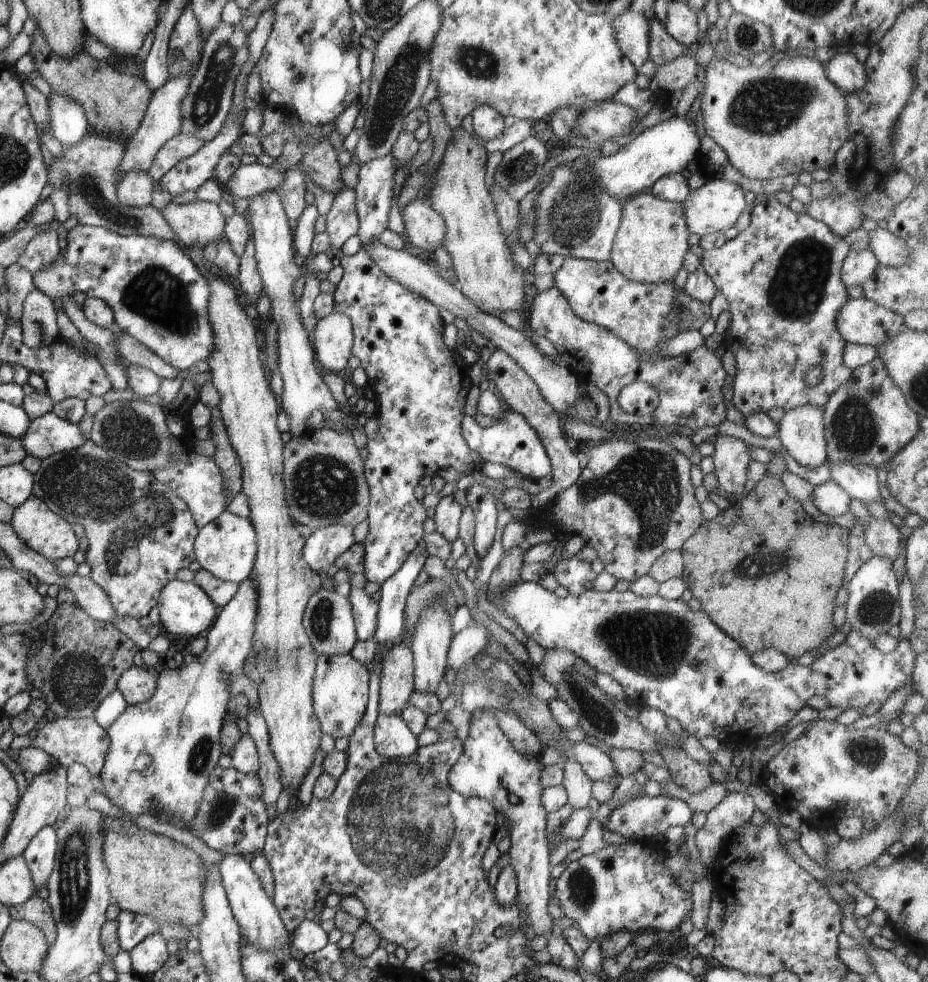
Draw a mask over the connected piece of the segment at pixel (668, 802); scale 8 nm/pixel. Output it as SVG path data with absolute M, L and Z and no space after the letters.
M646 794L634 797L625 805L611 811L608 820L603 823L605 831L610 830L614 834L622 834L628 840L644 842L654 840L656 835L664 835L670 826L686 826L690 823L694 813L692 809L681 799L660 794L650 797Z

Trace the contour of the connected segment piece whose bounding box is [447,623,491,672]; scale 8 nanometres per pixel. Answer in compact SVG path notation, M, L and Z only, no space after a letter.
M476 623L474 626L468 625L454 635L449 646L447 670L458 672L464 662L469 658L475 657L478 652L483 652L488 644L488 635L491 634L486 630L486 627Z

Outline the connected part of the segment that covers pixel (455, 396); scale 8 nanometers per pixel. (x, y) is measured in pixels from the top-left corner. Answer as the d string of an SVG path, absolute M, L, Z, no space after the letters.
M390 154L376 160L368 161L366 164L360 165L359 175L358 175L358 183L356 187L353 188L355 190L355 199L356 199L356 208L359 216L359 229L358 236L361 240L362 248L354 255L342 255L338 254L336 257L336 262L340 264L344 270L343 277L338 285L335 286L335 291L333 292L333 299L335 300L334 305L334 313L340 313L341 315L347 316L353 324L353 345L351 348L352 356L356 356L358 360L361 362L362 368L366 371L367 374L367 386L373 391L375 395L375 402L377 403L377 418L380 420L378 434L375 438L372 438L367 442L368 449L368 458L364 463L364 474L366 477L366 482L369 488L370 500L368 507L368 524L369 524L369 533L366 536L366 539L363 541L365 546L364 553L364 574L366 580L368 582L376 582L376 584L382 584L385 580L388 580L395 572L398 572L398 569L406 562L406 559L409 557L409 554L416 548L416 545L421 542L423 534L423 524L426 522L428 514L426 512L428 509L416 499L414 495L414 488L418 485L418 482L422 480L424 476L436 476L438 470L444 470L444 468L455 468L460 472L466 472L467 468L472 468L474 464L476 467L471 471L473 474L474 471L481 471L484 463L482 462L482 457L474 452L464 440L462 431L461 431L461 422L465 417L464 414L464 404L466 400L466 396L472 388L473 384L470 379L470 375L468 375L471 365L466 363L464 359L456 352L456 350L450 350L444 344L442 339L442 333L445 327L444 322L442 321L442 317L440 317L440 309L432 304L427 298L420 296L418 293L412 292L410 289L407 289L403 284L400 284L398 281L394 281L392 277L386 276L384 272L378 268L378 265L370 258L365 252L365 246L368 243L374 242L379 238L380 234L387 229L389 210L393 203L394 189L393 189L393 176L395 171L395 162L396 159Z

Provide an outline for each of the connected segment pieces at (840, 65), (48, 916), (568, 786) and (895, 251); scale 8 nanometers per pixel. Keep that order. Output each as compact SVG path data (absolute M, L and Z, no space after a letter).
M835 53L825 68L826 76L845 94L861 91L868 75L865 64L852 53Z
M32 895L24 904L10 907L12 919L20 919L39 926L47 935L50 945L55 943L57 937L56 923L53 917L51 904L44 895Z
M567 759L561 764L563 767L563 781L562 786L567 792L567 802L570 803L575 810L588 807L590 802L591 788L595 783L590 780L582 765L574 759Z
M882 227L869 232L869 249L877 256L880 265L893 267L903 265L909 253L900 237Z

